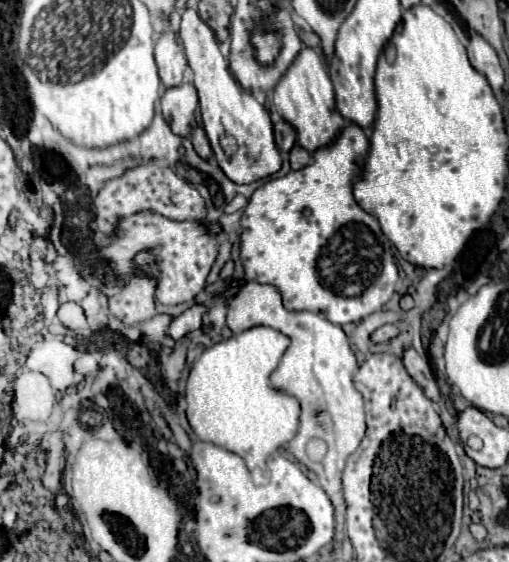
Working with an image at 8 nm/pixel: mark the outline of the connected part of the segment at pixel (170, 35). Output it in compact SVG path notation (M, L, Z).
M164 31L156 39L154 57L156 57L158 73L160 73L164 87L174 87L174 85L180 85L184 81L188 61L186 61L184 49L178 43L174 31Z

